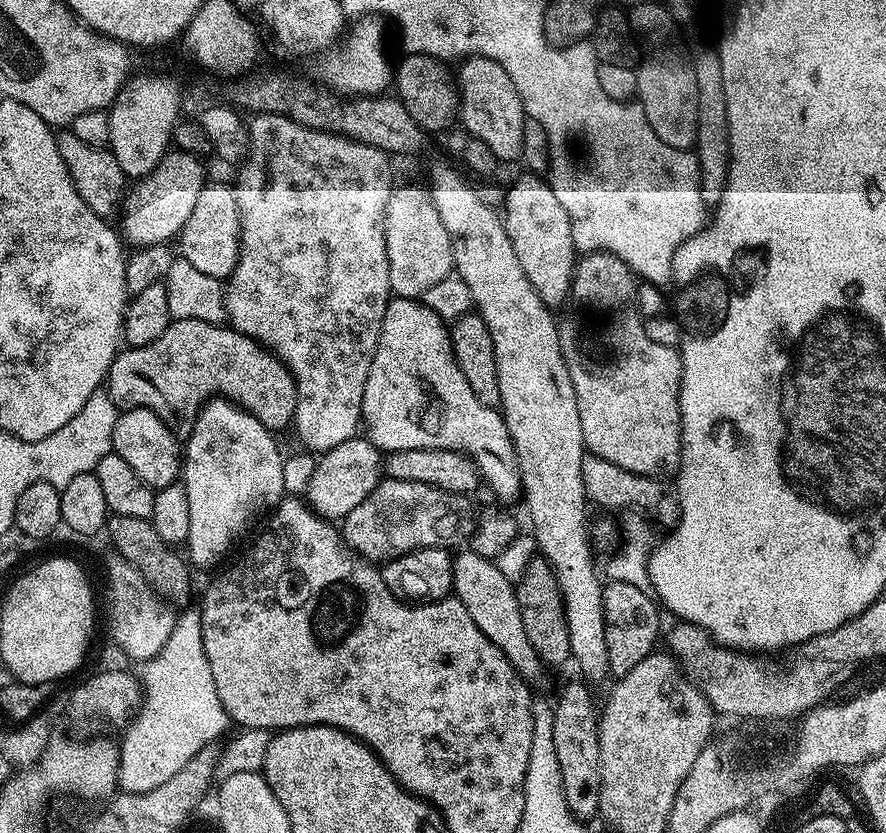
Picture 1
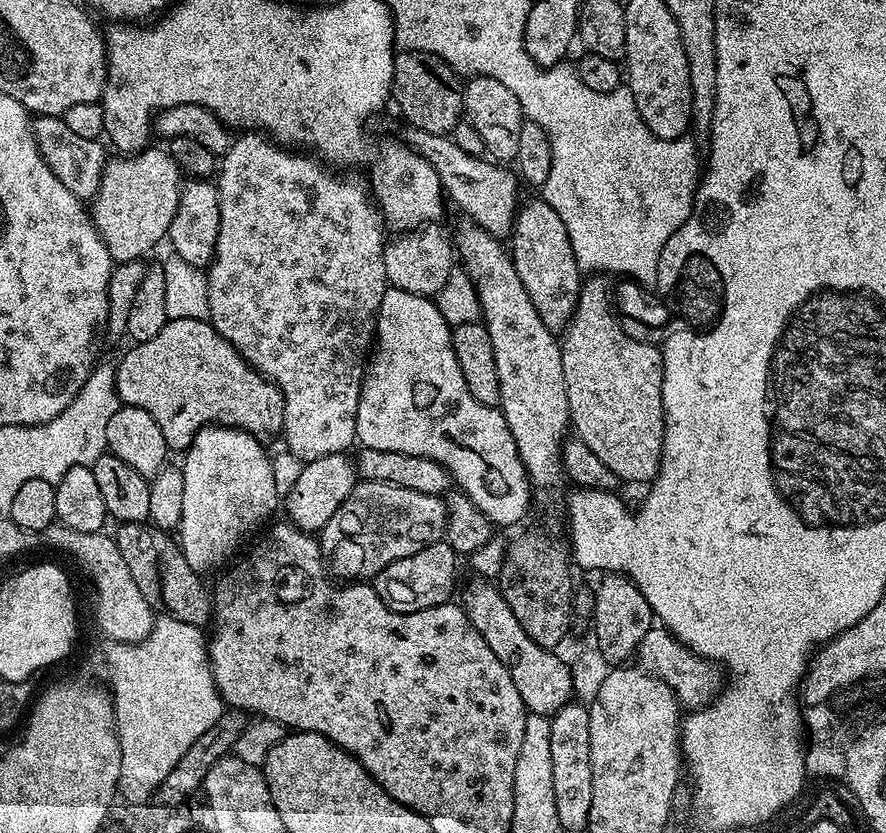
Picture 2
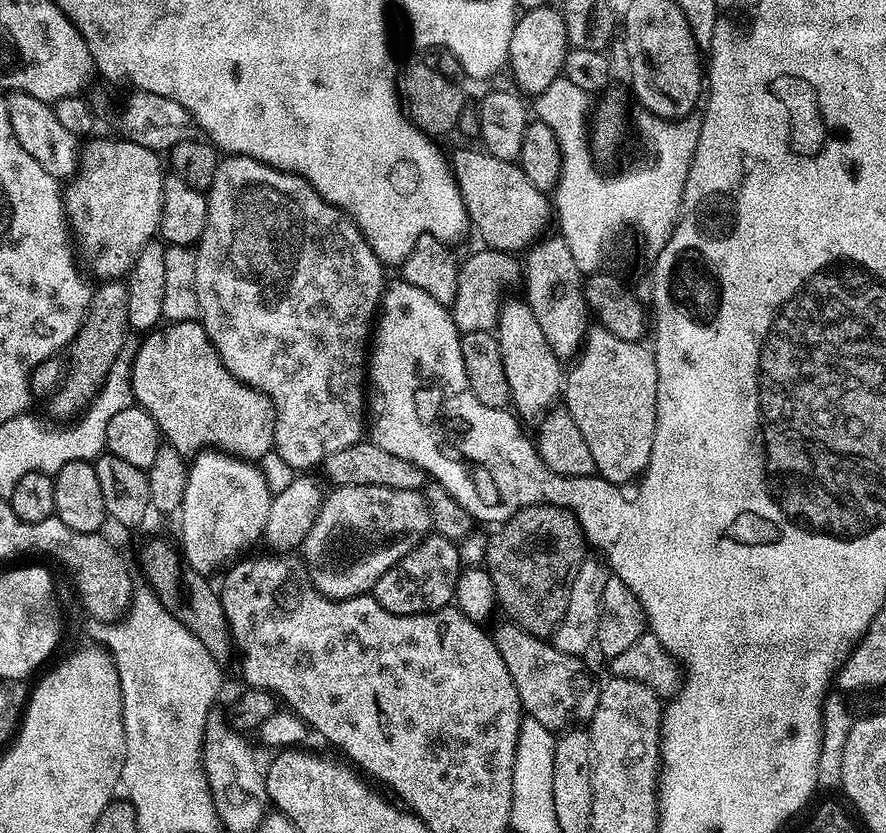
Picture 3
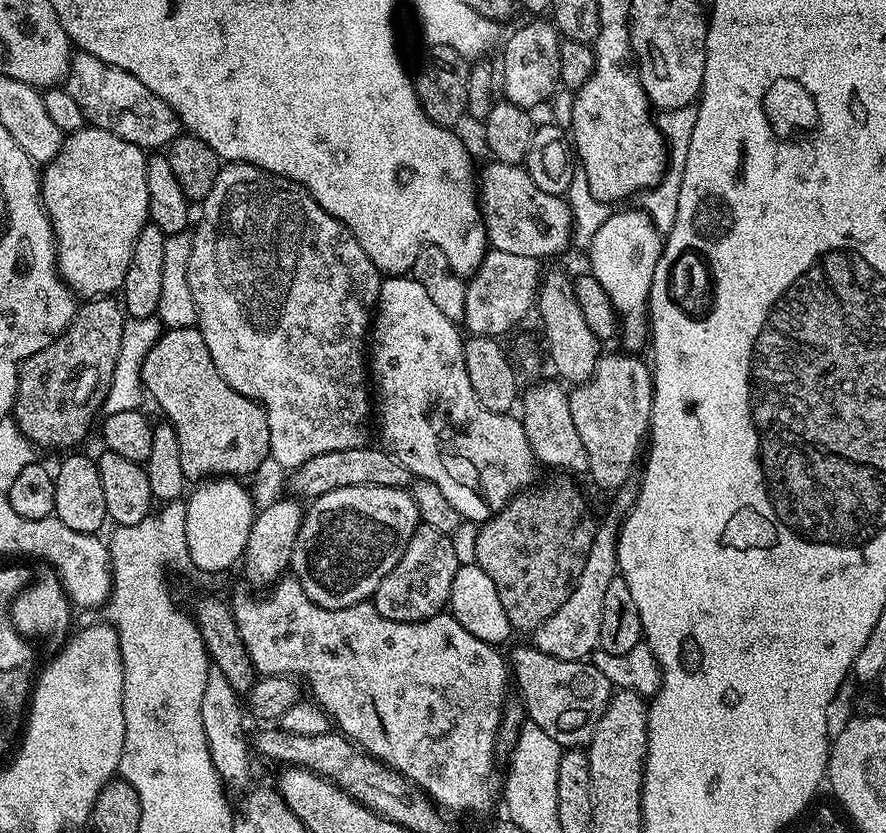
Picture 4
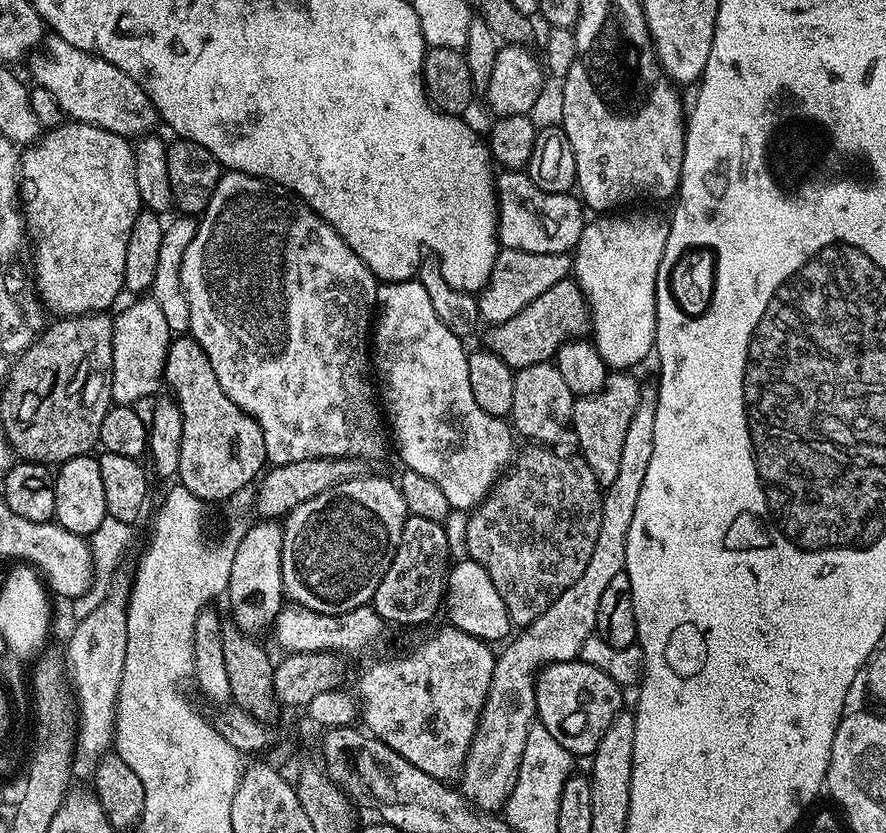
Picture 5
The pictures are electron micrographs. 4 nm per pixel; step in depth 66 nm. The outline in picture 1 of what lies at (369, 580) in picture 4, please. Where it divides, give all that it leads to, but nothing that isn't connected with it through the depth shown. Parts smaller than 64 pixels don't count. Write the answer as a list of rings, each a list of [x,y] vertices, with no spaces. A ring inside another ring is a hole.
[[[381,479],[379,486],[344,517],[344,543],[373,562],[387,562],[419,548],[451,549],[455,536],[467,541],[474,531],[472,504],[468,500],[467,495],[438,490],[422,482]]]

